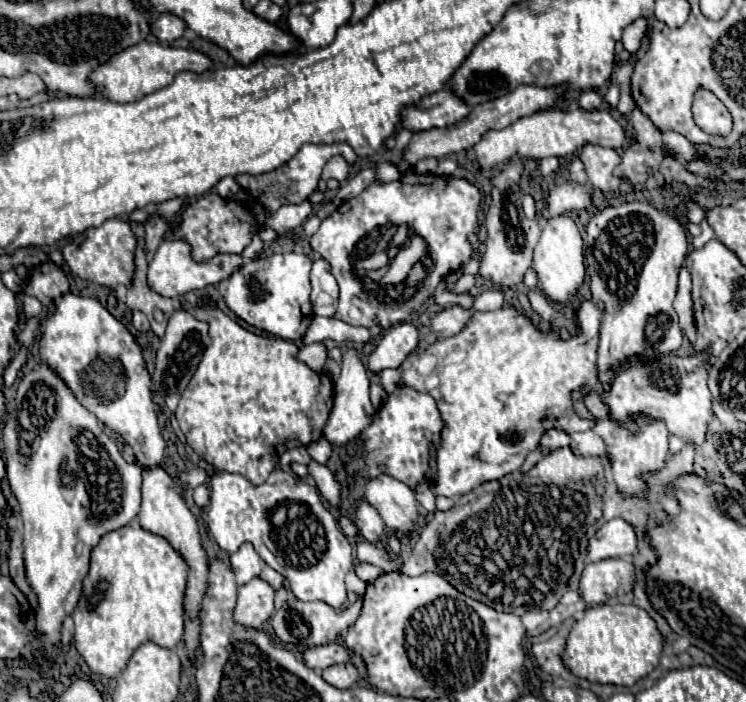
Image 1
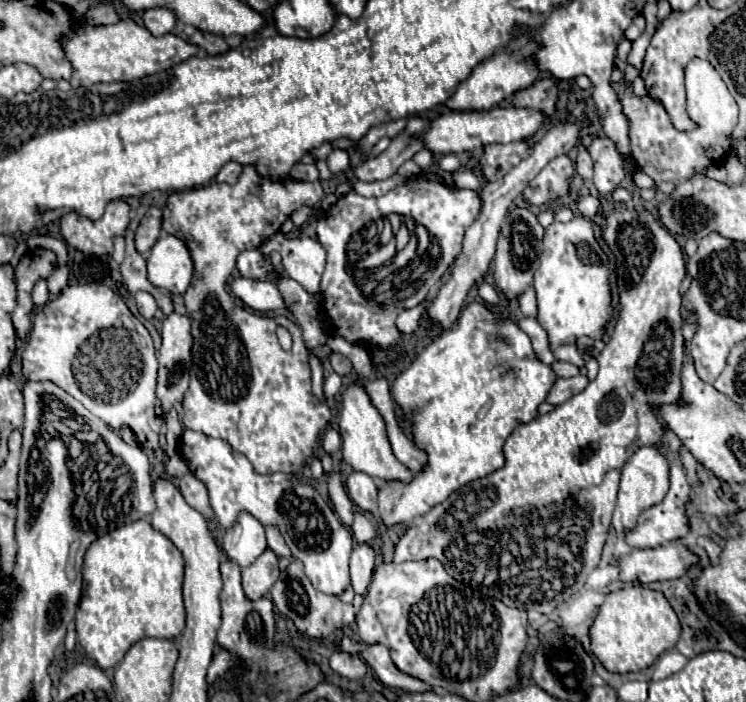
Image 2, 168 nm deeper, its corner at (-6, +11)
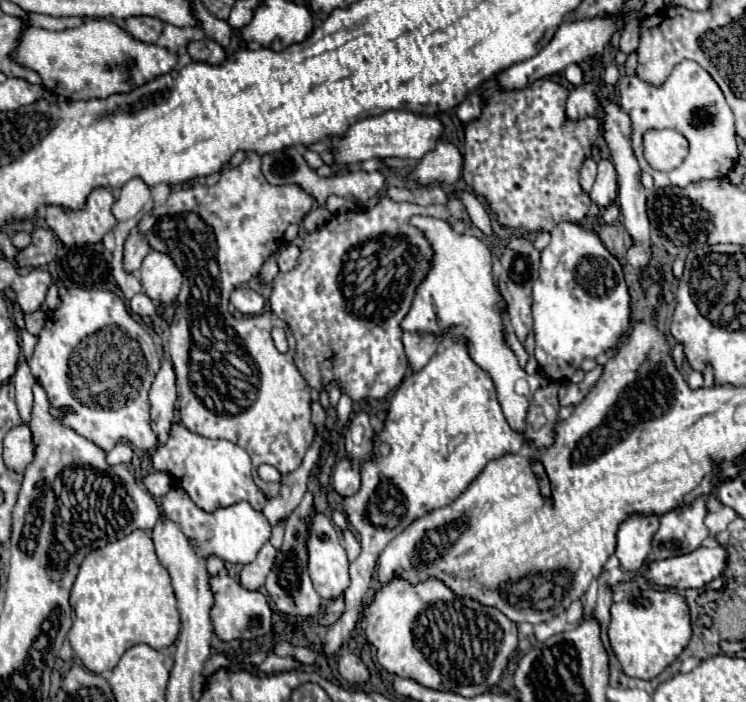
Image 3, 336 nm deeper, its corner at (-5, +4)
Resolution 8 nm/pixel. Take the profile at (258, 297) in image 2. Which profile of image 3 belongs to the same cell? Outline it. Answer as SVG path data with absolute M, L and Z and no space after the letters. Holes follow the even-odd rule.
M236 288L230 296L230 302L242 314L258 314L264 308L264 298L252 288Z

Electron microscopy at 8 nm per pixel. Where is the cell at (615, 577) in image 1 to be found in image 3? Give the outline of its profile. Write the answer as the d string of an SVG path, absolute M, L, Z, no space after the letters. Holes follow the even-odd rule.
M724 546L698 548L690 554L674 556L670 560L650 562L646 568L646 578L652 584L668 586L676 590L702 588L714 578L720 578L726 570L728 550Z

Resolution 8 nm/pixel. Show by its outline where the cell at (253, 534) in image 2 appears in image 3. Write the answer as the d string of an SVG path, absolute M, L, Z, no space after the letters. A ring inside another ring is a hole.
M172 486L170 492L160 500L160 504L162 504L164 516L182 528L182 532L188 536L194 552L204 560L208 560L210 556L216 556L224 562L248 564L250 560L254 560L254 556L258 554L262 544L270 540L270 530L272 530L270 522L266 520L266 516L262 512L254 510L246 500L206 512L206 510L198 508L180 486Z

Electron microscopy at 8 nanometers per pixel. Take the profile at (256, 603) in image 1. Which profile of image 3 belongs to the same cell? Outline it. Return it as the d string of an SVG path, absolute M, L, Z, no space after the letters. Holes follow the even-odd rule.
M266 542L262 546L262 550L258 552L256 560L246 564L242 570L240 570L240 584L248 590L258 590L260 586L264 586L264 580L274 564L274 556L276 556L276 550L270 542Z

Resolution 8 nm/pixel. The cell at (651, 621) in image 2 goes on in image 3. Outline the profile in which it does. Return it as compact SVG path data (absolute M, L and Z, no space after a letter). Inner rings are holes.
M636 590L626 594L624 600L614 602L612 620L608 628L610 644L614 654L624 670L624 674L652 680L662 670L666 670L686 648L692 638L692 624L690 624L690 606L686 604L684 596L672 590Z

